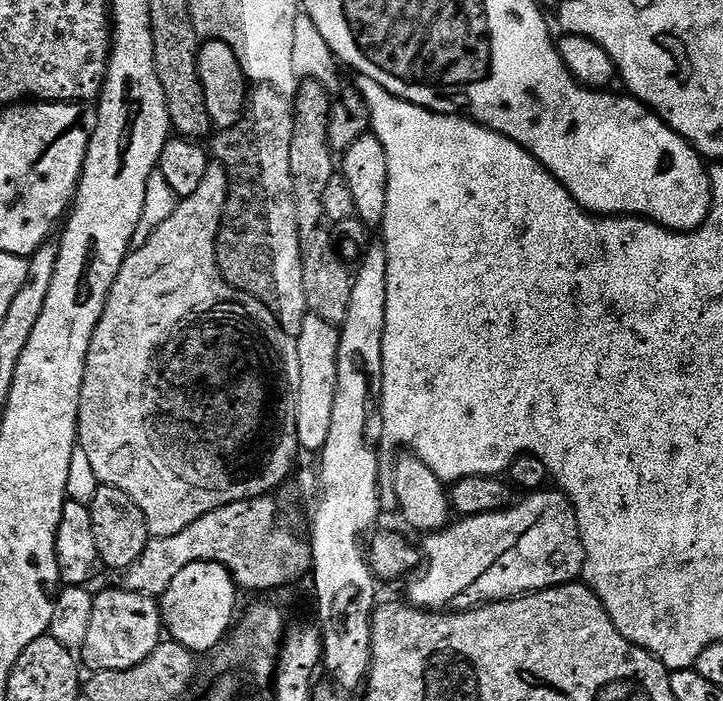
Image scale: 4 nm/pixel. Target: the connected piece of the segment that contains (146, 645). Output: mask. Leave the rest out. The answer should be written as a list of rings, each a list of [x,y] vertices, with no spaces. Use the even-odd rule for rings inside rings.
[[[96,592],[92,598],[90,610],[90,630],[86,633],[86,640],[82,649],[83,663],[89,664],[89,669],[105,672],[106,670],[130,670],[130,666],[138,666],[162,642],[162,625],[160,622],[160,605],[151,596],[143,592]]]

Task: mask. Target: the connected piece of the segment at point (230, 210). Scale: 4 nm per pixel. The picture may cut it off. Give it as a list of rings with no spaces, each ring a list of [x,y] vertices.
[[[256,86],[249,91],[248,99],[244,102],[242,118],[234,126],[223,129],[219,134],[213,135],[210,140],[210,152],[213,157],[228,172],[228,201],[224,211],[224,220],[220,224],[220,233],[216,239],[216,264],[220,267],[220,273],[225,282],[238,292],[244,292],[252,296],[258,302],[262,302],[274,314],[276,321],[280,323],[285,334],[295,337],[302,330],[302,322],[308,317],[308,303],[306,302],[306,290],[302,286],[302,233],[296,225],[296,211],[294,210],[294,182],[290,174],[290,138],[294,134],[292,125],[292,106],[285,97],[278,95],[273,88]]]

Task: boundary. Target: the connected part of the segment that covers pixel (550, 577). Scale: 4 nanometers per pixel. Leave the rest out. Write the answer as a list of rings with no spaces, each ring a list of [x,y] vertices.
[[[548,491],[525,495],[520,498],[524,500],[517,499],[502,512],[466,516],[449,523],[440,532],[427,533],[423,537],[422,563],[407,581],[407,603],[430,612],[464,612],[467,608],[478,608],[481,604],[515,600],[517,596],[527,596],[547,588],[556,588],[559,584],[579,581],[584,570],[584,547],[576,511],[563,492]]]

